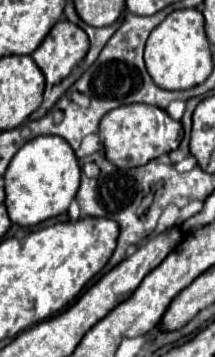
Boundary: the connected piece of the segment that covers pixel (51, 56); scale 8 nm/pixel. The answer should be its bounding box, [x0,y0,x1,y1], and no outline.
[32,18,86,86]

